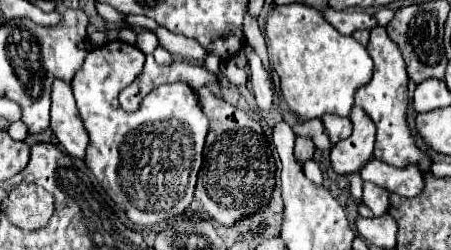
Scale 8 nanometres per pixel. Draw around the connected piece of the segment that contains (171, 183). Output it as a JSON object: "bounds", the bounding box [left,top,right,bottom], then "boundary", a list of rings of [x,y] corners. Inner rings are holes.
{"bounds":[72,40,208,226],"boundary":[[[112,40],[104,46],[92,50],[84,66],[76,72],[72,80],[72,92],[76,98],[76,106],[80,112],[80,118],[84,122],[84,128],[90,136],[90,144],[86,150],[86,164],[92,170],[92,174],[98,178],[106,194],[116,202],[118,208],[126,212],[126,216],[140,226],[150,226],[166,218],[174,218],[182,214],[194,196],[194,186],[198,178],[198,170],[202,166],[202,150],[204,150],[204,138],[208,134],[208,118],[204,116],[198,98],[194,96],[194,90],[182,82],[174,84],[162,84],[154,88],[144,100],[142,106],[134,112],[126,112],[120,108],[118,94],[122,88],[134,82],[134,78],[142,72],[144,66],[144,54],[126,42]]]}

